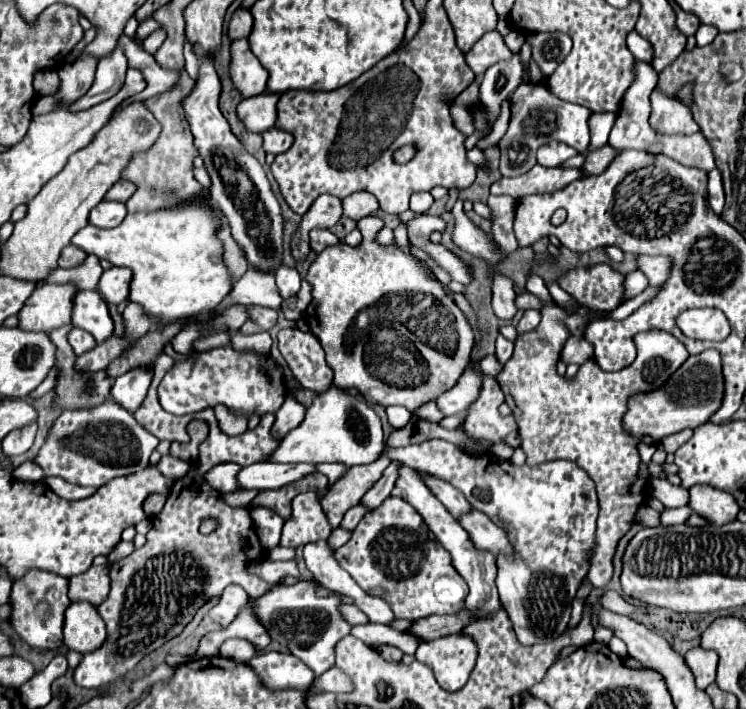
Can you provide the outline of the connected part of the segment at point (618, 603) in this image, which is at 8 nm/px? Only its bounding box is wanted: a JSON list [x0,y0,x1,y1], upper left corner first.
[602,591,638,615]

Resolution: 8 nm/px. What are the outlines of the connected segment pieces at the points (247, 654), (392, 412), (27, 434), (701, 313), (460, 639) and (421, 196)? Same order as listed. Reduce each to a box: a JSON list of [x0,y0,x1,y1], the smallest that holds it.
[[220,639,256,663],[386,407,408,429],[2,421,36,455],[676,309,730,341],[416,633,476,693],[410,193,434,215]]

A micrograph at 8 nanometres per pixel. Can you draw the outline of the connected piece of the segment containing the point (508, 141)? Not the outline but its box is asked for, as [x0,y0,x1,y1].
[500,83,590,177]

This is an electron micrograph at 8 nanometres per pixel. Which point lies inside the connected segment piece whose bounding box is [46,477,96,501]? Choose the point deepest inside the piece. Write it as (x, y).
(62, 488)

